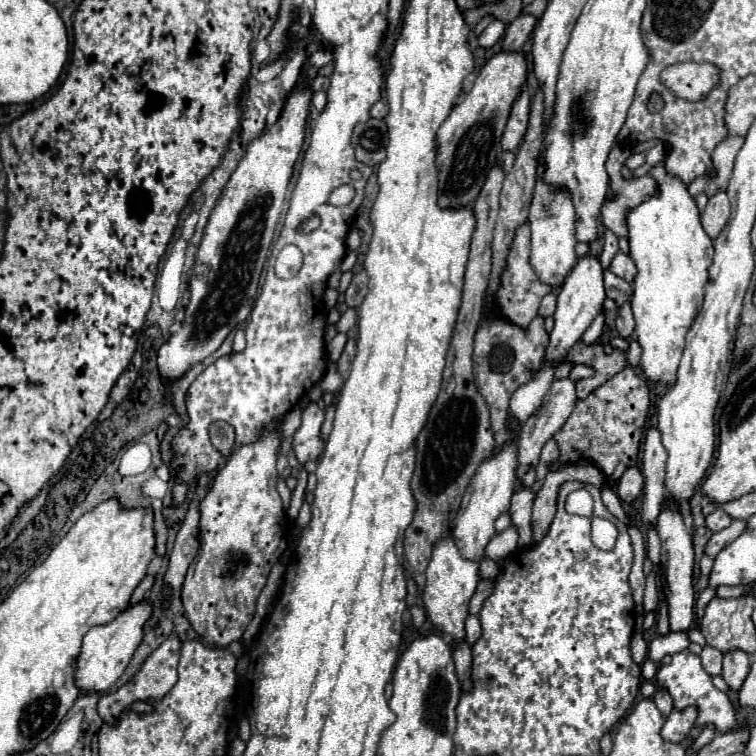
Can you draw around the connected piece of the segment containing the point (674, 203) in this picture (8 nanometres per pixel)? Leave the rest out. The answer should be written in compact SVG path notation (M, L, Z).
M664 162L652 166L648 174L656 182L656 192L632 208L626 218L630 258L638 268L630 304L636 318L634 336L642 346L640 368L650 380L672 384L682 356L684 336L702 306L714 246L702 228L700 212L688 186L670 174Z

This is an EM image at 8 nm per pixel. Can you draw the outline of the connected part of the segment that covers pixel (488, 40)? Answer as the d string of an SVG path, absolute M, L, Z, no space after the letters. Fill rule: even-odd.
M494 20L494 22L488 24L488 28L478 36L478 44L480 44L482 48L490 48L490 46L494 46L494 44L502 38L502 34L504 34L504 24L502 24L500 20Z

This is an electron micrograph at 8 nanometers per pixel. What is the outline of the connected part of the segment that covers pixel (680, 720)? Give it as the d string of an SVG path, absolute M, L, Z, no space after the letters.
M694 706L686 708L682 712L680 710L672 710L670 716L666 718L660 734L662 734L664 740L680 744L688 736L688 732L692 730L694 720L696 720L696 708Z

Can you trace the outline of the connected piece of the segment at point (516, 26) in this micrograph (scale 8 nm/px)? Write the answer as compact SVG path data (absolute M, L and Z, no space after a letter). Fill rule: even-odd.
M530 14L518 16L512 24L508 24L504 40L502 40L502 52L520 52L522 44L528 40L530 32L534 30L536 18Z

